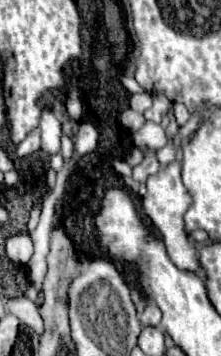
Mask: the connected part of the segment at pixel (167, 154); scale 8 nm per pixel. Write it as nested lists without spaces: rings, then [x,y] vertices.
[[[171,138],[167,140],[167,146],[165,146],[165,148],[157,150],[157,158],[159,158],[161,166],[167,166],[171,160],[175,160],[175,158],[177,158],[177,150],[175,150],[175,146],[173,146],[173,140],[171,140]]]

